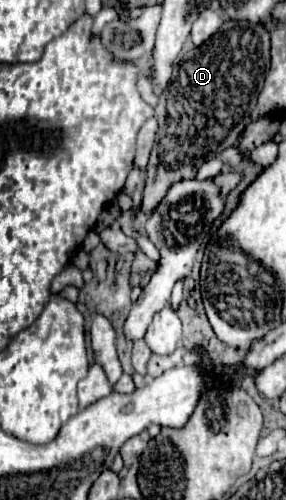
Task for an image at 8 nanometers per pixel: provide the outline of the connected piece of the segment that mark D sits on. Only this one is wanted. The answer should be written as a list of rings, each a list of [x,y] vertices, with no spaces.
[[[224,21],[224,25],[200,47],[190,51],[186,59],[176,65],[174,77],[168,83],[168,89],[164,91],[166,97],[166,121],[164,129],[156,135],[154,149],[148,161],[148,177],[144,187],[144,197],[140,211],[150,215],[152,209],[164,199],[164,193],[182,179],[194,179],[198,167],[228,149],[228,145],[234,145],[238,135],[250,125],[252,109],[256,107],[256,97],[264,85],[264,77],[268,73],[270,65],[270,33],[262,25],[254,25],[248,21]]]

